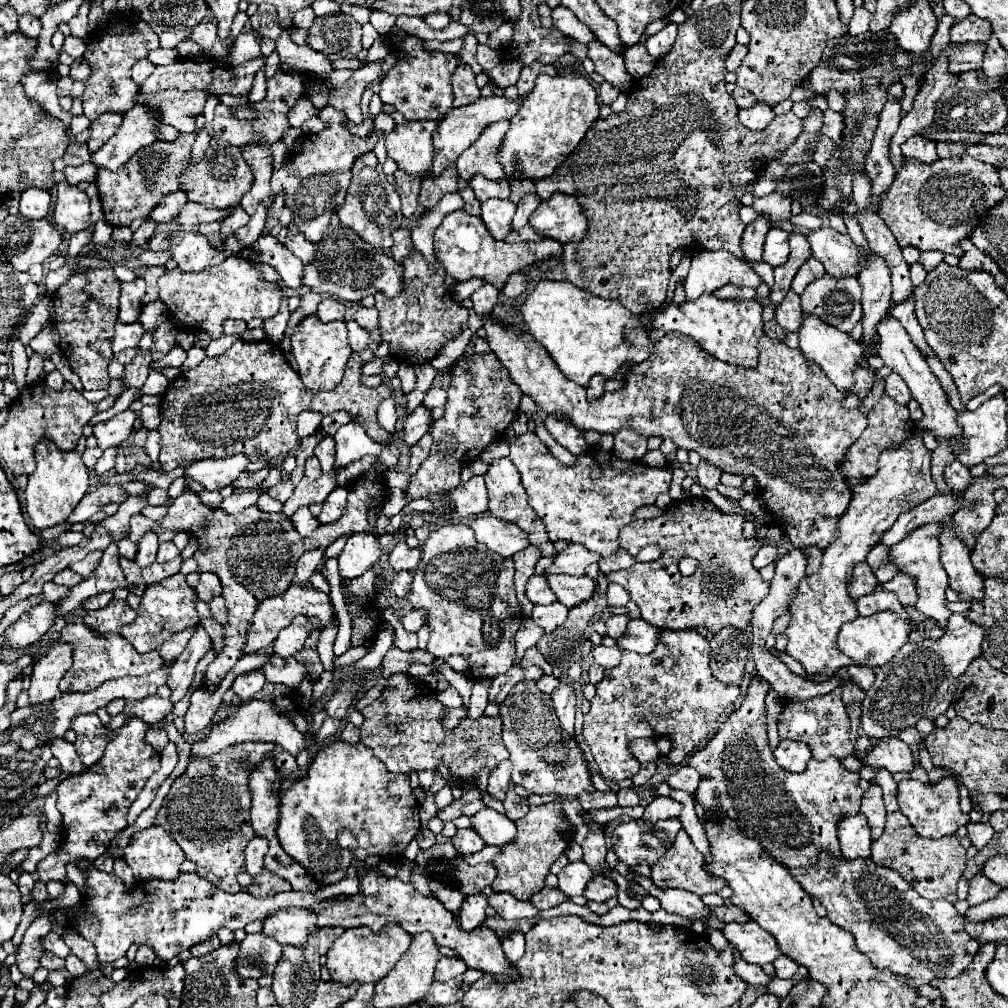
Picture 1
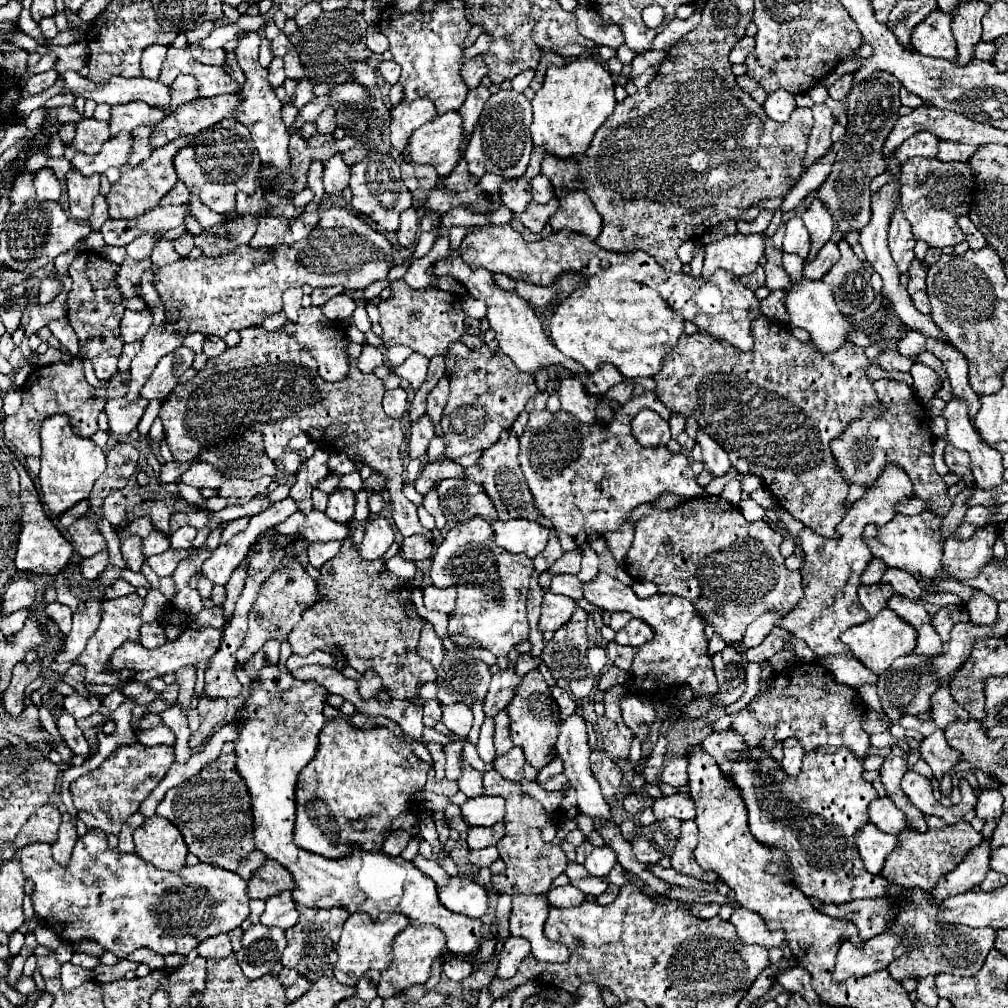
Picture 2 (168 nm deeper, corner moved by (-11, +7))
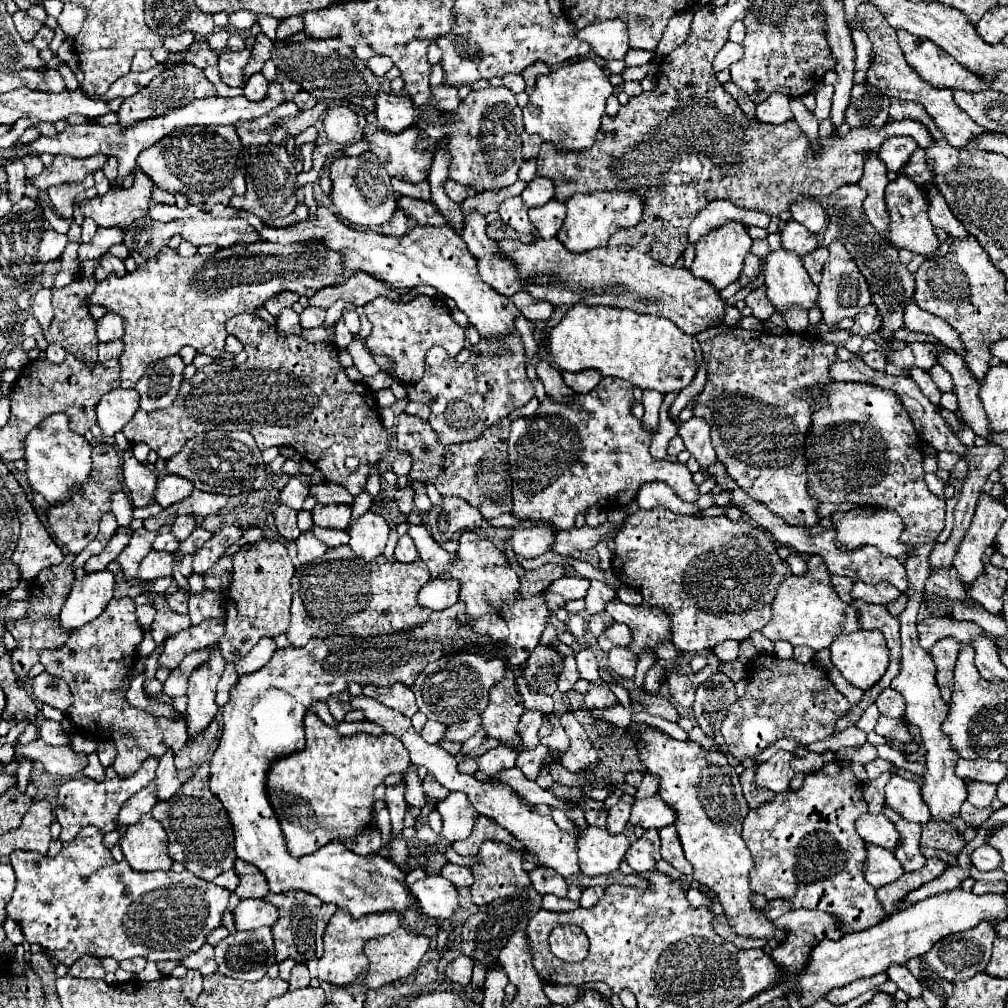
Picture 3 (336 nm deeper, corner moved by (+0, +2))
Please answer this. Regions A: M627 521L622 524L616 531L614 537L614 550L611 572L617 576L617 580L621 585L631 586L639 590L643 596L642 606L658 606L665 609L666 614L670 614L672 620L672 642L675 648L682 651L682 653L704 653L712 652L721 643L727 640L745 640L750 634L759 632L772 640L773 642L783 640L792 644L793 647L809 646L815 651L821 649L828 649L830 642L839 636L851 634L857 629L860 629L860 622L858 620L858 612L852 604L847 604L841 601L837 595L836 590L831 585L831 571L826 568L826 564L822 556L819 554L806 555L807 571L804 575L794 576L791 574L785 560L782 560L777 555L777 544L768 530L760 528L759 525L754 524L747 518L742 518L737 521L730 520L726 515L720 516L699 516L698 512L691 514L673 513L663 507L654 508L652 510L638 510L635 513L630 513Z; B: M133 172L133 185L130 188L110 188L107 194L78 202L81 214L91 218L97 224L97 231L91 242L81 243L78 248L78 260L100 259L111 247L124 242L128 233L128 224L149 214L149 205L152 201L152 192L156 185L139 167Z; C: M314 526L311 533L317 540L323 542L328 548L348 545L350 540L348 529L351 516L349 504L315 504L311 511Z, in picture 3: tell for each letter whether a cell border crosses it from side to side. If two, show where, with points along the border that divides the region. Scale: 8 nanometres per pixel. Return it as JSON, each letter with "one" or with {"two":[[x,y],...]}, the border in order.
{"A":{"two":[[791,575],[776,588],[776,593],[771,603],[772,617],[758,631]]},"B":{"two":[[98,227],[113,225],[127,227]]},"C":{"two":[[314,525],[330,528],[346,530]]}}

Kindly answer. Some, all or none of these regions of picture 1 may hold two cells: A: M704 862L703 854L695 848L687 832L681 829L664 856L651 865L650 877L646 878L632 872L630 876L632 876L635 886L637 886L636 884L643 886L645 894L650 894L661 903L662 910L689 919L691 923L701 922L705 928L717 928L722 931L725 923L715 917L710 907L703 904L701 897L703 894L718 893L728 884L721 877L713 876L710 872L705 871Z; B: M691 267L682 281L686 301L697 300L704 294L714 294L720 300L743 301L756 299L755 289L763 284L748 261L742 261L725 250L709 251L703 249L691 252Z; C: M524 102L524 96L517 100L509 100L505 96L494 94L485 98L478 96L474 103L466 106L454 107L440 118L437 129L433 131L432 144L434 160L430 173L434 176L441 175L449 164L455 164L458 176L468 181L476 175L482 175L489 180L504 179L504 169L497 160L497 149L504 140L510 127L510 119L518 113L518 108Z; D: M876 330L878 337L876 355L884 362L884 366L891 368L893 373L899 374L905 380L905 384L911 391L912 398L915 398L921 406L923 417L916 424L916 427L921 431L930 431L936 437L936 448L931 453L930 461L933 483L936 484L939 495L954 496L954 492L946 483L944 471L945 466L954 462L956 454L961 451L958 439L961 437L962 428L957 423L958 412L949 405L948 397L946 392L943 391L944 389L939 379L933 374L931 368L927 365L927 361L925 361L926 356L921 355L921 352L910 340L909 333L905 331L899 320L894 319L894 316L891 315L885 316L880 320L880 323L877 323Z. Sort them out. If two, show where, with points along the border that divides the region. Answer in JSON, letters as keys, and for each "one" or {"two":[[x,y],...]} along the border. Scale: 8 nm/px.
{"A":{"two":[[650,877],[651,883],[656,888],[665,890],[669,887],[675,887],[701,896]]},"B":{"two":[[754,289],[752,287],[738,287],[727,284],[711,292]]},"C":{"two":[[509,121],[505,119],[493,121],[456,158],[455,162]]},"D":{"two":[[936,437],[947,437],[951,441],[955,454]]}}

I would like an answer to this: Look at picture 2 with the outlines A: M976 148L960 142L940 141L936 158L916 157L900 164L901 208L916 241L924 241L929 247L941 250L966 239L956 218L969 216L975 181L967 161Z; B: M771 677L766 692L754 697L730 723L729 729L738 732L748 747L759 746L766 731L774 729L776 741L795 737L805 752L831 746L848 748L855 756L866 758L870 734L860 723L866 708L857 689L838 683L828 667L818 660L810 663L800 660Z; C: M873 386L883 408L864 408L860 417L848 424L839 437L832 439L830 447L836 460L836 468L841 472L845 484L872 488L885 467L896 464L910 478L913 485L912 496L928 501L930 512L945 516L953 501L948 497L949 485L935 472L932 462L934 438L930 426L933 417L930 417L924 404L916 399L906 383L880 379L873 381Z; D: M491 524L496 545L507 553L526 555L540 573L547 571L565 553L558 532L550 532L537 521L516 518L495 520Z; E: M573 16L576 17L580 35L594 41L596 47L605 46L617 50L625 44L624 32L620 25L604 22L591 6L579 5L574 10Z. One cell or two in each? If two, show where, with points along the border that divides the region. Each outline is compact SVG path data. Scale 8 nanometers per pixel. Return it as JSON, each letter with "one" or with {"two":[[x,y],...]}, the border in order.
{"A":{"two":[[934,158],[944,162],[966,162]]},"B":"one","C":"one","D":{"two":[[550,532],[547,544],[533,560]]},"E":"one"}

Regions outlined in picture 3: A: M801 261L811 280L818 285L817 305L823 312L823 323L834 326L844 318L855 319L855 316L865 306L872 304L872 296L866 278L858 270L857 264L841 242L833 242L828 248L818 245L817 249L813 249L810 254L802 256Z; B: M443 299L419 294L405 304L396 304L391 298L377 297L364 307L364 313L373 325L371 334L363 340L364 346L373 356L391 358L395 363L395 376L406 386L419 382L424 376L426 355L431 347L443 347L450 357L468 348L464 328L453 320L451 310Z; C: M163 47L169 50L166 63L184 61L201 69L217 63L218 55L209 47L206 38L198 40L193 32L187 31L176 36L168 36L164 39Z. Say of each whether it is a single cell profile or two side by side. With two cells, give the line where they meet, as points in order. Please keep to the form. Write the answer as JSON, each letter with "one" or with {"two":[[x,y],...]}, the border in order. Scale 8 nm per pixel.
{"A":{"two":[[828,248],[827,258],[822,266],[821,279],[818,284]]},"B":"one","C":{"two":[[197,39],[186,49],[169,53]]}}

